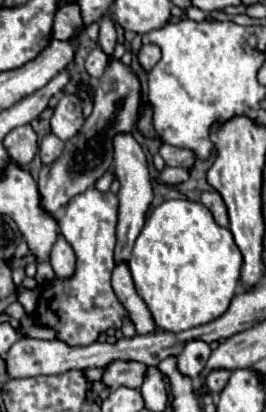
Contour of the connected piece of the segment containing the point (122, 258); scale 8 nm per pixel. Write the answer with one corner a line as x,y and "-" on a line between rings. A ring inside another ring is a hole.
115,135
113,143
115,143
115,175
121,183
121,191
117,195
119,197
119,221
117,221
115,263
127,263
127,259
133,253
133,243
143,229
145,213
147,213
149,203
153,199
153,189
151,189
151,177
149,177
143,149
133,139
133,135

